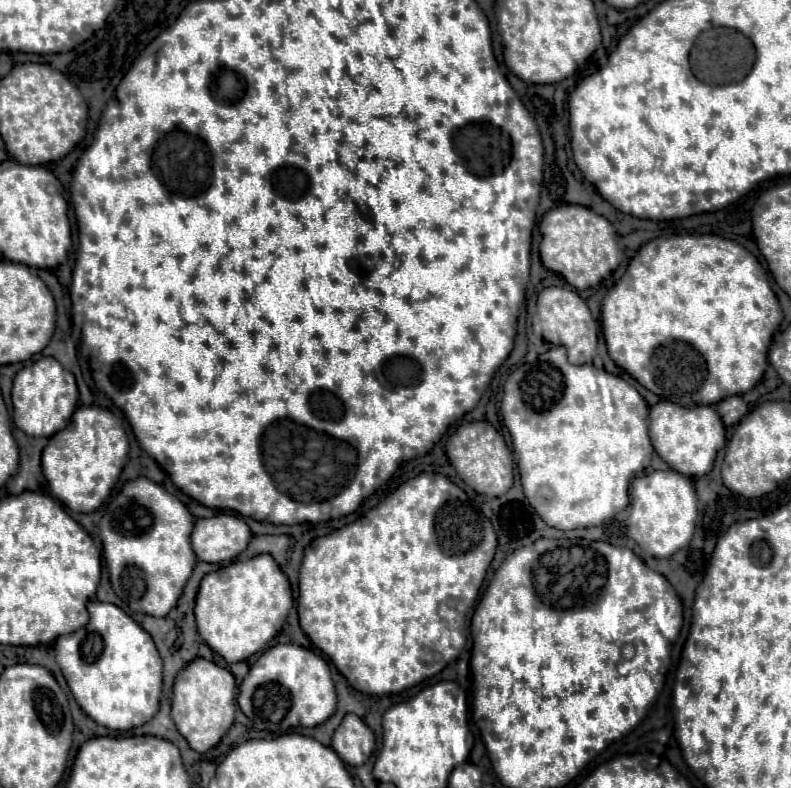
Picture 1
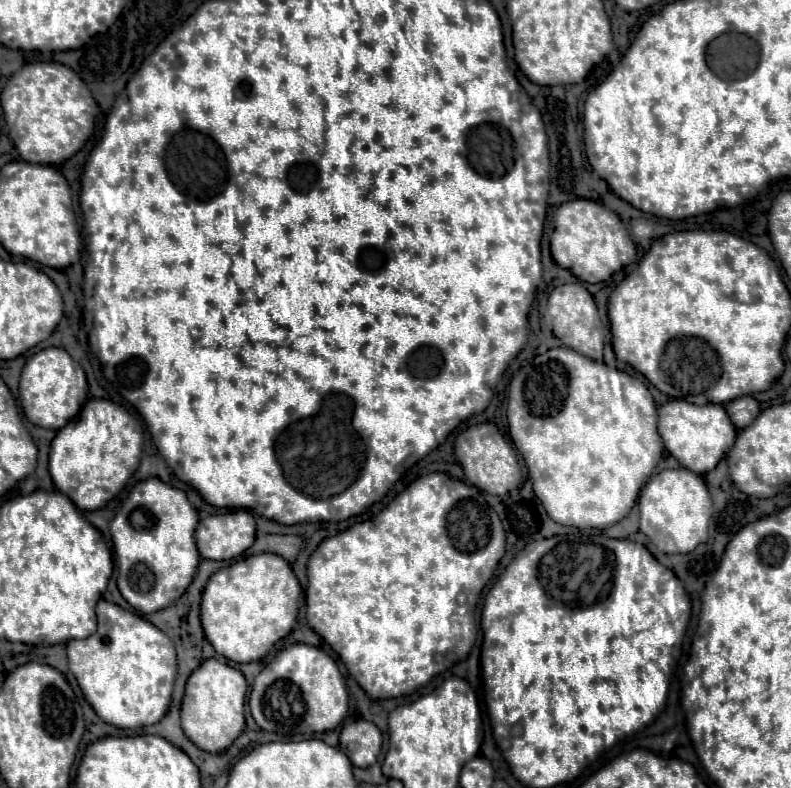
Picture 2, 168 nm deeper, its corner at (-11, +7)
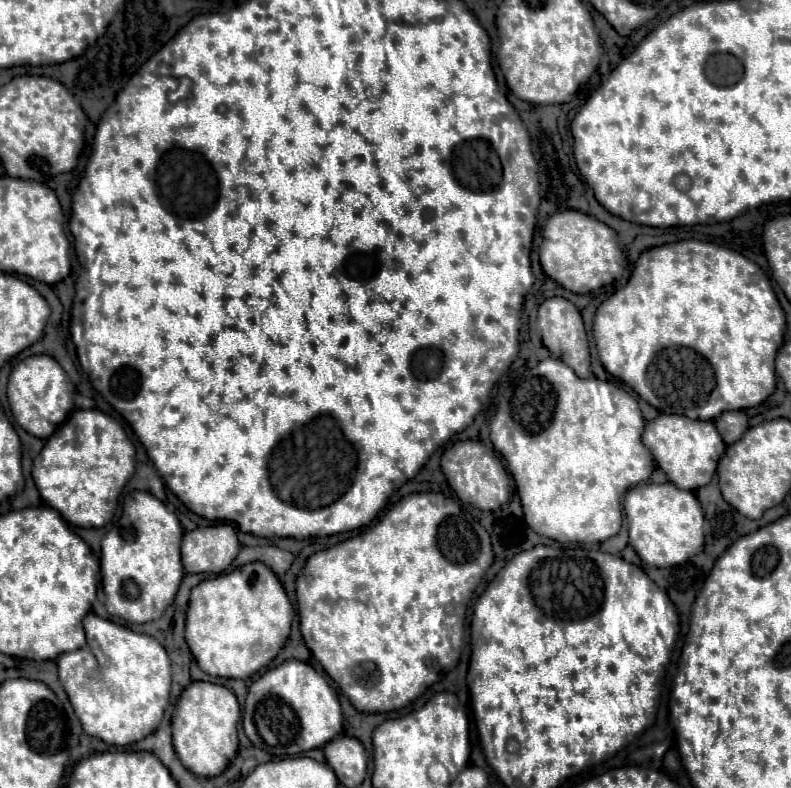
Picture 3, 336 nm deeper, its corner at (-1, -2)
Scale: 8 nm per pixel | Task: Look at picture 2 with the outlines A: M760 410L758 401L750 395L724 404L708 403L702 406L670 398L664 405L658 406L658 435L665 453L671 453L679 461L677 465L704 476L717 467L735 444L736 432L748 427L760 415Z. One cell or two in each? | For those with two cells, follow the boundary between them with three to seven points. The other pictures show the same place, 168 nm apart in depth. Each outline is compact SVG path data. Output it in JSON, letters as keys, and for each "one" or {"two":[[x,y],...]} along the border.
{"A":{"two":[[723,404],[725,412],[737,430]]}}

